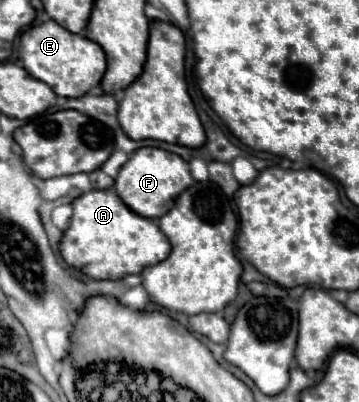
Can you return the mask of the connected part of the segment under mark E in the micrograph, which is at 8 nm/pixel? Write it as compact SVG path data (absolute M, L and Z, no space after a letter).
M54 20L32 26L20 36L20 60L30 76L46 82L58 96L80 98L96 88L106 72L104 50L82 34L72 34Z

